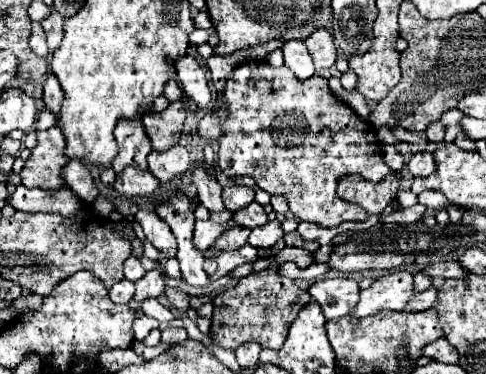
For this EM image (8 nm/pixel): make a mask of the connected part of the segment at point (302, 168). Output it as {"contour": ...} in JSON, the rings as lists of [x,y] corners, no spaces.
{"contour":[[[247,61],[243,65],[237,65],[227,75],[223,99],[229,109],[229,119],[221,123],[214,111],[210,111],[200,121],[198,135],[219,143],[219,167],[227,177],[249,175],[269,195],[283,195],[289,203],[289,211],[299,221],[313,221],[321,227],[335,227],[345,221],[367,219],[367,213],[359,205],[349,205],[347,201],[341,201],[337,197],[337,181],[343,177],[343,173],[359,173],[367,181],[379,183],[385,175],[391,173],[391,169],[383,161],[375,127],[361,119],[335,95],[331,95],[325,77],[313,75],[313,83],[307,83],[299,81],[285,65],[275,69],[267,61]]]}

